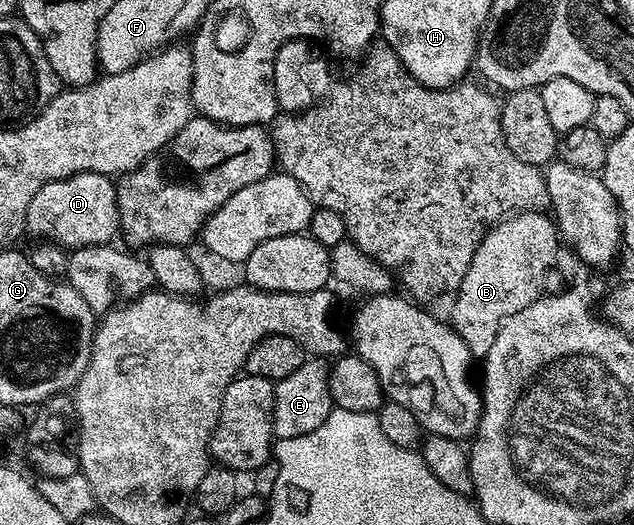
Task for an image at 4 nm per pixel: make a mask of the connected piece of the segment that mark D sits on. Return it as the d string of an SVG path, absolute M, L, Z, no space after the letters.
M76 173L51 183L43 183L35 191L35 199L27 203L25 228L37 239L51 241L66 250L88 245L108 245L118 236L121 224L117 210L117 187L107 173Z

